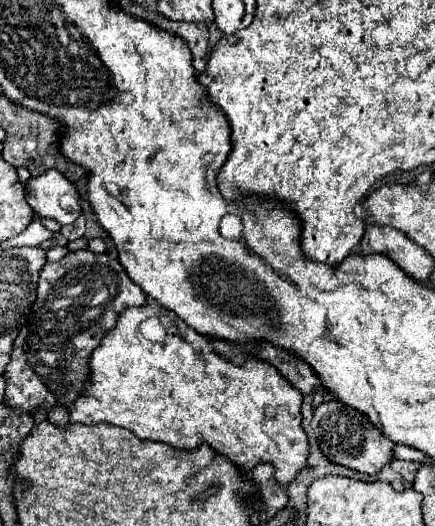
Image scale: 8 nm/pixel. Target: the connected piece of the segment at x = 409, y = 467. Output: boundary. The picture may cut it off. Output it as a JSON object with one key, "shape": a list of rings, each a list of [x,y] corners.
{"shape":[[[393,459],[389,465],[391,465],[391,469],[395,469],[409,483],[415,479],[415,469],[419,469],[417,461],[399,461],[399,459]]]}

